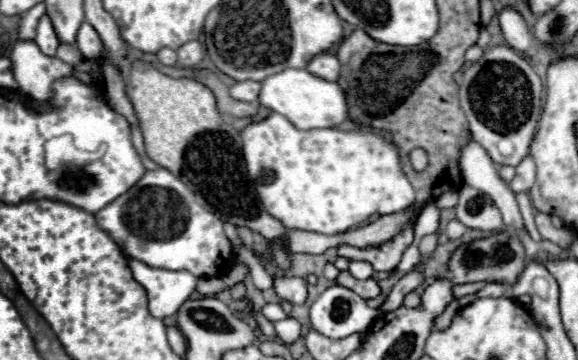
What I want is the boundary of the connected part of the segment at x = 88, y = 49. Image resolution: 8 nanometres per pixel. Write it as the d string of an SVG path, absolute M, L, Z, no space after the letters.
M82 23L80 29L78 29L78 35L76 35L76 45L78 49L82 51L82 55L86 59L100 59L102 51L104 51L104 45L100 41L100 35L96 33L96 29L90 25L90 23Z

